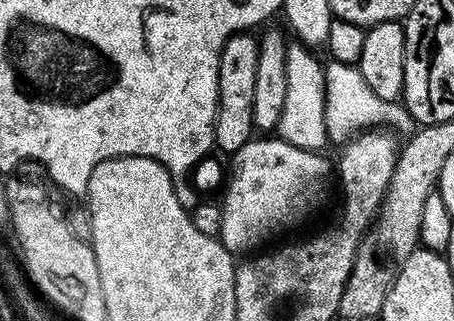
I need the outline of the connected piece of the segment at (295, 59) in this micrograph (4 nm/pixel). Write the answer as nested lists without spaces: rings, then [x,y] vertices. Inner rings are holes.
[[[297,41],[286,46],[287,100],[283,103],[283,115],[279,115],[275,133],[295,147],[321,151],[329,141],[325,122],[325,71],[322,62],[319,63],[310,53],[308,46]]]

